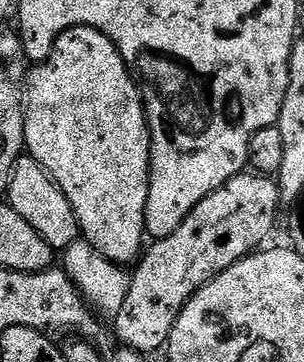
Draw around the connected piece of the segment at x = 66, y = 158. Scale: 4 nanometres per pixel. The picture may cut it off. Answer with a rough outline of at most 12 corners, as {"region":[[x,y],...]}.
{"region":[[102,31],[25,77],[25,151],[113,264],[146,242],[151,136]]}

